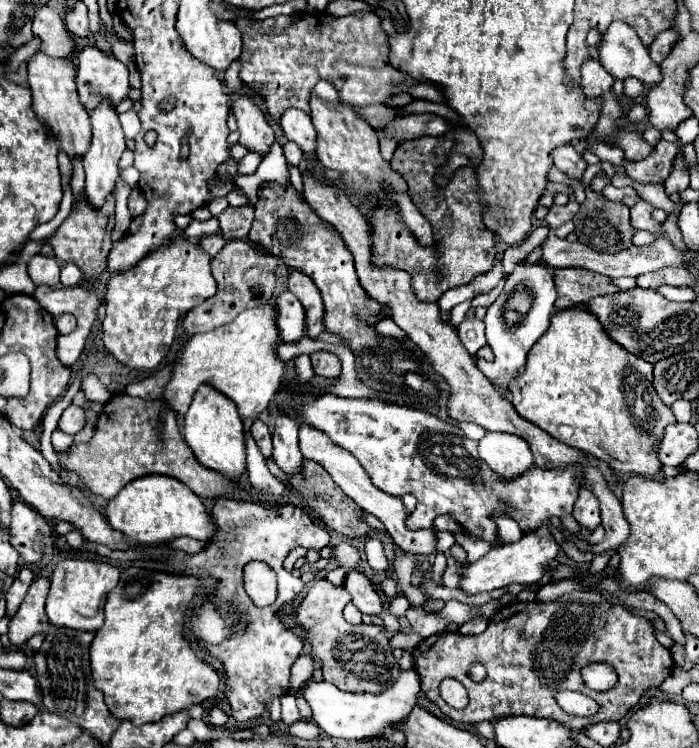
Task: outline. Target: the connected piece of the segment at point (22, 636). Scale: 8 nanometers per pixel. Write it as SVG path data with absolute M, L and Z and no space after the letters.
M44 576L34 578L26 594L26 600L20 604L16 616L8 624L8 638L14 648L24 646L38 632L46 634L50 630L50 622L44 612L48 590L50 590L50 578Z

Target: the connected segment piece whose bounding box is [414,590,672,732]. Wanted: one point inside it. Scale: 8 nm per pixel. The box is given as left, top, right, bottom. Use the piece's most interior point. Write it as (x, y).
(530, 650)

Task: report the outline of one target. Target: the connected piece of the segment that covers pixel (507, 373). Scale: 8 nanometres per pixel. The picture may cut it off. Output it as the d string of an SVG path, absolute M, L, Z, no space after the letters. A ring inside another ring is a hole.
M522 260L522 262L516 264L514 272L508 274L506 286L504 286L502 294L500 294L498 300L488 308L486 318L484 318L484 322L486 322L486 340L488 340L488 344L490 344L492 350L494 350L494 362L492 362L492 364L480 364L480 366L478 366L478 368L480 368L492 382L496 382L496 386L500 386L502 390L508 390L508 388L510 388L510 384L512 384L512 380L516 378L518 370L526 364L526 354L528 354L528 350L530 350L530 348L538 342L538 338L548 330L548 326L550 326L550 316L554 314L554 302L556 302L556 286L554 286L552 274L550 274L550 270L548 270L546 264L540 264L540 262L530 264L528 260ZM518 284L524 284L524 286L532 292L534 300L532 300L532 306L530 306L528 314L526 314L520 322L516 322L514 326L508 326L508 322L506 322L506 318L504 318L504 310L506 310L508 296L514 292L514 288L516 288Z

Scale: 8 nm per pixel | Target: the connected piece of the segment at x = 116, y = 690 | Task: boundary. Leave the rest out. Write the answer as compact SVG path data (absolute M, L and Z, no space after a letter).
M136 566L122 572L118 586L106 598L106 620L90 650L96 688L102 690L104 702L116 718L128 718L140 726L216 696L220 688L218 670L198 658L184 636L188 610L200 588L202 580L196 576L176 576Z

